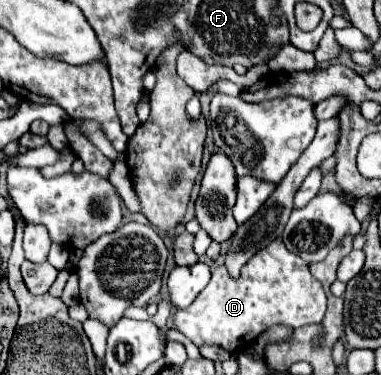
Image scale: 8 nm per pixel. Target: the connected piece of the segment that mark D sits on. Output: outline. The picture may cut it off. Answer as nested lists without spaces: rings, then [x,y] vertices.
[[[277,237],[243,265],[237,279],[229,275],[225,265],[215,265],[209,285],[189,309],[173,313],[173,329],[181,331],[197,347],[217,345],[229,353],[243,353],[269,325],[281,323],[297,329],[309,323],[321,323],[325,307],[325,291],[319,281],[313,281],[307,263],[295,253],[289,253],[281,237]]]

